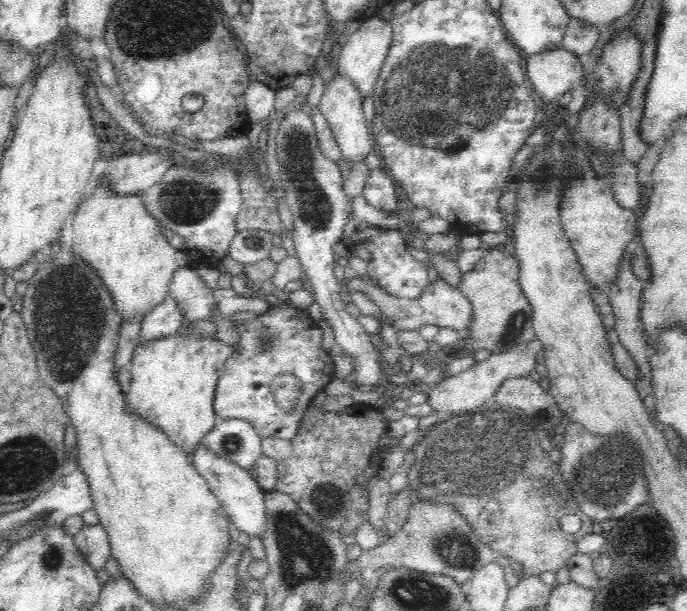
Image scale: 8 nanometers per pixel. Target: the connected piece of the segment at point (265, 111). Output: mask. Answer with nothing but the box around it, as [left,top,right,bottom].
[244,79,277,124]

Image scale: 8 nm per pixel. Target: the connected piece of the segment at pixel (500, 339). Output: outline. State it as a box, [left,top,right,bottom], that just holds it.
[459,246,534,354]

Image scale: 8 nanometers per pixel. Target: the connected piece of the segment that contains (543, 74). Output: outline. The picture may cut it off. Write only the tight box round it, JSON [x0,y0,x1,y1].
[524,46,583,105]

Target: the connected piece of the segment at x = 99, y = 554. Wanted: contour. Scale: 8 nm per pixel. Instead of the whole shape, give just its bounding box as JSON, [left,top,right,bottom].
[75,524,111,571]

